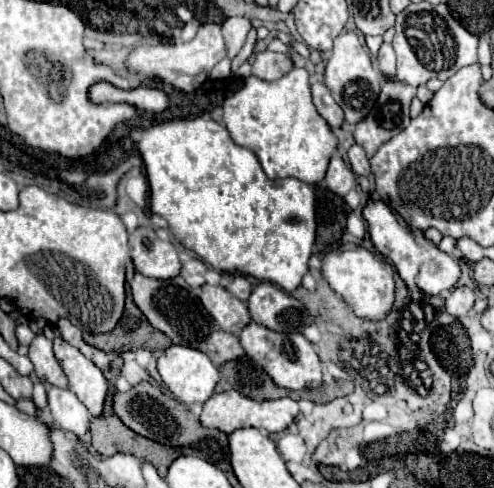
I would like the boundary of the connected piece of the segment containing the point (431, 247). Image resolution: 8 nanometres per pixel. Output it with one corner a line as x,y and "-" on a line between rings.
368,201
364,207
364,219
370,225
370,237
378,253
392,263
402,277
402,281
408,285
408,289
420,289
426,295
440,295
442,291
450,291
458,279
460,279
460,265
456,259
452,259
448,253
440,251
432,241
426,240
421,232
417,235
406,225
402,225
392,209
382,201

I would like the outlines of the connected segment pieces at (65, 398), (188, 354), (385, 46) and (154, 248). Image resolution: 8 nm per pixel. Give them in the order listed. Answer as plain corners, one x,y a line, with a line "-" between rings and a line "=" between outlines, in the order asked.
50,387
48,389
48,407
52,413
52,421
66,431
76,433
82,437
88,431
90,415
82,403
78,403
78,397
70,389
=
170,345
166,351
160,353
158,357
158,373
164,381
164,385
168,387
168,391
186,405
192,403
206,403
212,395
214,395
214,387
220,379
218,369
212,365
212,361
208,359
206,353
198,351
198,349
190,349
190,347
182,347
182,345
=
382,43
380,51
378,51
378,59
390,59
390,67
386,67
386,71
390,71
390,75
384,75
384,77
394,79
396,77
396,55
394,55
394,49
390,43
=
150,225
132,231
128,247
138,273
164,281
180,275
178,251
170,241
158,239
156,231

